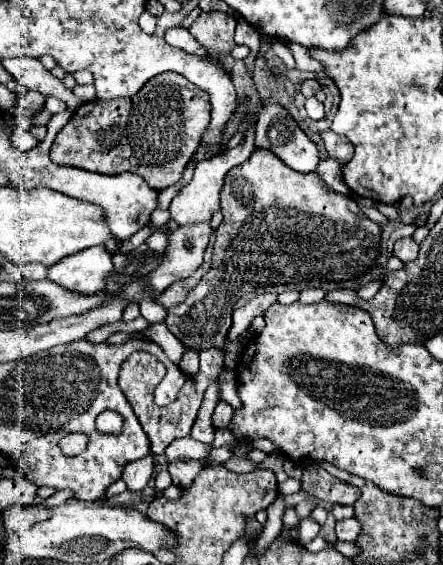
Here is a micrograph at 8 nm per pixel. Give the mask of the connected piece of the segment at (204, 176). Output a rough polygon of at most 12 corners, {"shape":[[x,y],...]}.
{"shape":[[255,113],[245,139],[199,161],[193,181],[171,201],[177,223],[211,221],[223,175],[255,149]]}

